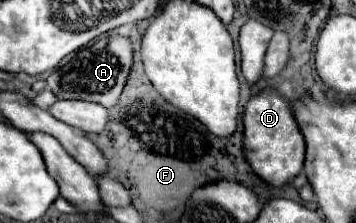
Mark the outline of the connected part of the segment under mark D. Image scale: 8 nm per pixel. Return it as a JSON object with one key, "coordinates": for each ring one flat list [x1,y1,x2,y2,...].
{"coordinates":[[263,90,253,96,243,114,243,154,253,172,269,186,283,186,303,170,305,140,299,134,299,126,291,114,291,106,275,90]]}

